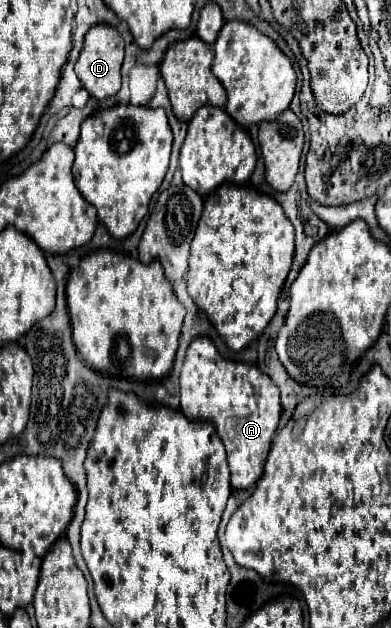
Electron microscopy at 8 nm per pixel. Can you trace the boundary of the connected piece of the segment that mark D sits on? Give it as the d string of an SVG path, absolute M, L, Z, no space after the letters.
M94 25L94 29L90 29L86 33L84 49L82 49L78 63L76 63L76 75L82 81L84 89L92 97L96 97L96 99L112 97L120 91L122 59L124 59L124 41L122 41L120 33L110 25Z

